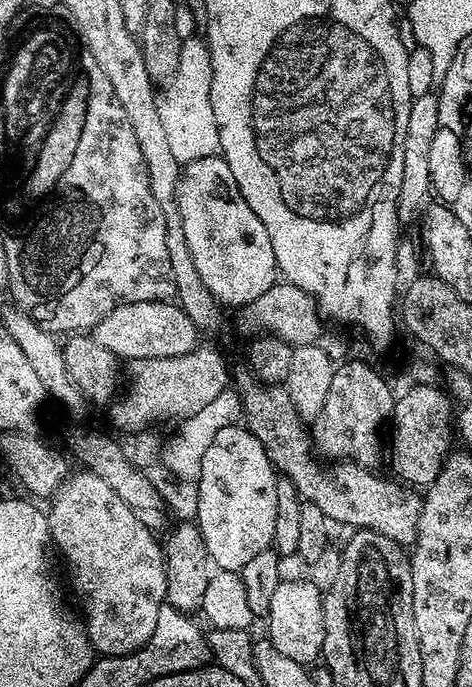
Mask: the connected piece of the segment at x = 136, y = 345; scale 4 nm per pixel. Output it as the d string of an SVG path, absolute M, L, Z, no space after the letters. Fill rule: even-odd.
M166 300L134 302L118 306L94 329L96 342L105 351L112 351L124 362L149 360L150 358L178 358L190 354L198 346L198 329L184 313L179 303Z

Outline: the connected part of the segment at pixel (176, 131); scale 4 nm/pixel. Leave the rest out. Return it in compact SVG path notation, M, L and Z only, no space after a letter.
M192 36L180 45L179 69L158 96L158 114L166 129L166 138L174 158L182 166L195 160L221 155L220 131L210 102L212 59L207 39Z

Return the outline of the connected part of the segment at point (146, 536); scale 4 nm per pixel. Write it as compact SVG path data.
M80 470L77 476L76 473L69 475L51 504L52 512L47 513L47 518L52 531L52 544L60 547L61 554L72 567L72 580L84 603L83 619L86 621L88 641L101 657L139 653L139 648L152 640L159 610L168 598L166 552L161 541L160 544L156 541L157 533L138 522L134 510L130 510L130 506L126 506L126 502L114 494L108 481L89 470Z

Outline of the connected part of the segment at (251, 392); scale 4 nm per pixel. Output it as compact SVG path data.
M248 370L238 373L237 376L235 373L234 384L240 393L243 423L254 434L254 438L262 442L266 454L272 459L273 468L295 485L296 491L307 503L318 506L318 510L322 510L322 514L326 514L329 521L336 523L337 520L340 524L349 524L349 529L382 530L386 528L387 499L394 502L395 508L404 519L410 520L408 528L387 529L386 534L401 546L415 545L422 509L422 496L419 491L395 479L383 480L382 477L375 476L377 473L373 469L363 468L361 464L332 462L327 465L329 468L323 468L314 451L313 433L294 408L287 387L264 384Z

